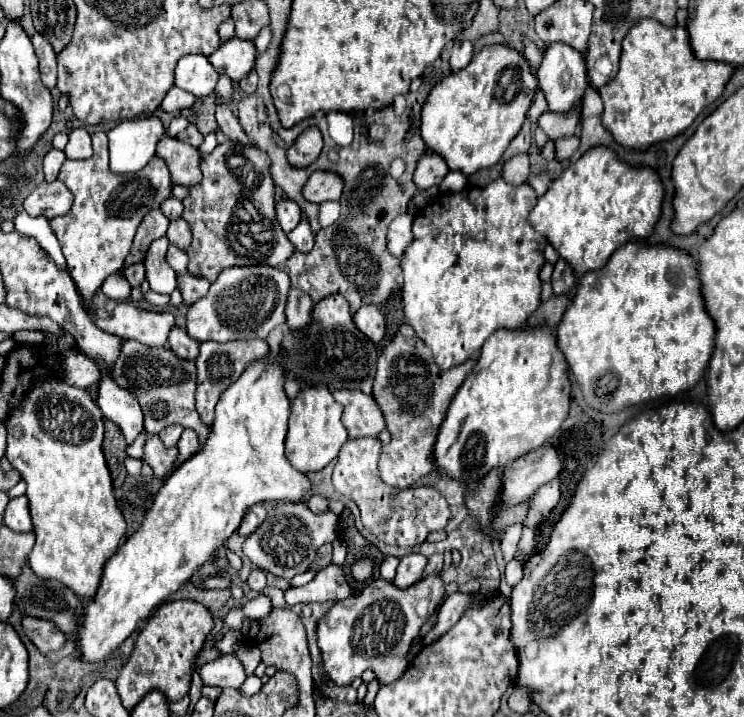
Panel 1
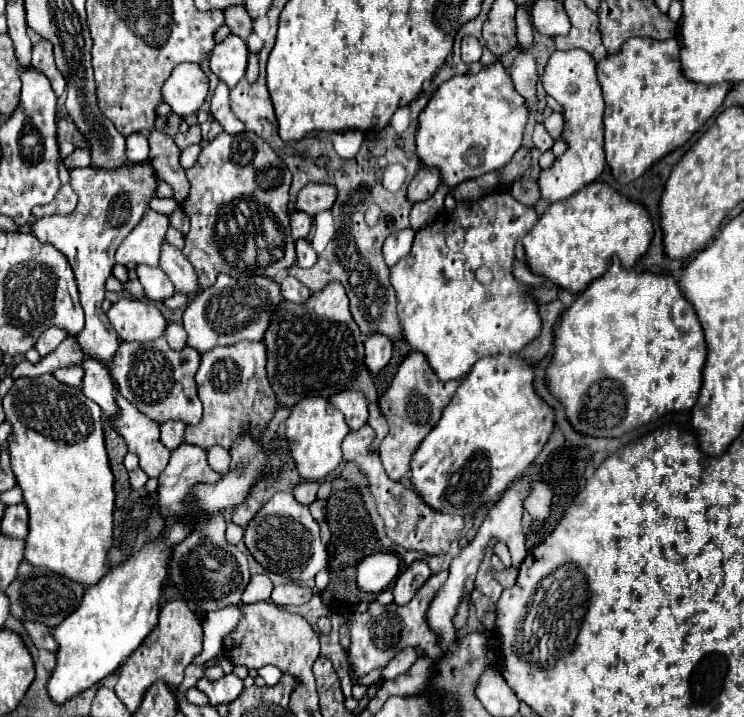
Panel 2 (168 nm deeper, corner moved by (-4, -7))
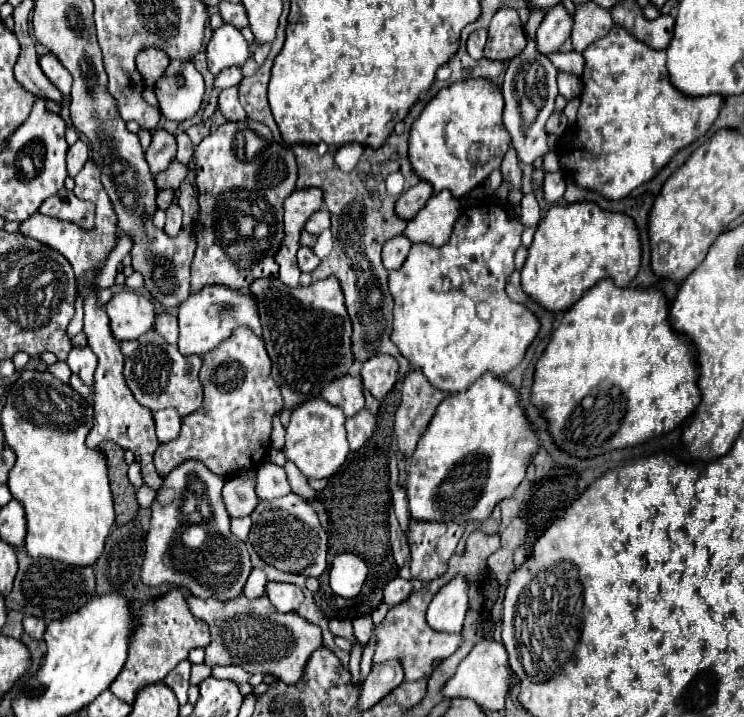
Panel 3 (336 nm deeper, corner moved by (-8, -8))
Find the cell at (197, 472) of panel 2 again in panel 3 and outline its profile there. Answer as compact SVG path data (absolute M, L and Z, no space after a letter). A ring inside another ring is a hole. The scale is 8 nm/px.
M185 460L181 466L177 466L173 472L169 472L163 480L163 486L157 490L157 498L151 506L151 528L147 534L147 548L145 564L141 570L141 580L149 586L159 586L163 582L183 586L197 598L215 598L221 602L235 600L243 594L243 586L253 570L245 542L241 542L237 536L229 530L229 512L225 510L225 502L221 496L221 490L225 486L225 480L217 474L213 474L201 460Z

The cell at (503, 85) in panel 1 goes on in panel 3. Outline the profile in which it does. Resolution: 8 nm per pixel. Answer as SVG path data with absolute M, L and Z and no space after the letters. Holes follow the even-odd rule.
M487 78L459 80L441 88L409 130L409 160L417 176L431 182L435 194L447 188L457 198L481 186L501 166L509 148L511 136L503 126L503 92ZM477 142L487 148L483 164L469 162L469 148Z

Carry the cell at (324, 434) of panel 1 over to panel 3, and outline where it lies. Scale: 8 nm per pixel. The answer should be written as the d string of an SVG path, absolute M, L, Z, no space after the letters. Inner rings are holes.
M323 398L309 400L291 412L291 422L285 436L285 456L303 472L305 478L329 478L343 466L349 454L345 420L347 416L341 412L341 408Z

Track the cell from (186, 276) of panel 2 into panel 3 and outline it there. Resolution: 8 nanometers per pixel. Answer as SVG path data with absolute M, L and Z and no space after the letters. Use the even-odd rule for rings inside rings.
M173 202L171 208L167 210L167 222L165 222L165 228L163 230L171 238L179 236L179 232L181 232L181 208L179 208L179 204Z

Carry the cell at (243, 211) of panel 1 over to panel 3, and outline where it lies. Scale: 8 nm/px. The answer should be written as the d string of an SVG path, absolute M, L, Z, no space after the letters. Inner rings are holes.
M225 122L195 148L195 182L201 214L195 222L197 250L191 264L191 290L207 284L225 284L247 290L259 278L279 276L275 254L285 238L283 200L297 182L295 154L273 140L261 122ZM247 138L257 138L257 150L247 148Z

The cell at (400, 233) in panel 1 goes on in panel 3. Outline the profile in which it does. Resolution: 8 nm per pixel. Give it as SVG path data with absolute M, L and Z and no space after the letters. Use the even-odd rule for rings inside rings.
M397 234L391 240L387 240L385 246L383 246L383 266L387 270L401 268L401 264L405 262L411 246L413 246L413 242L403 234Z

